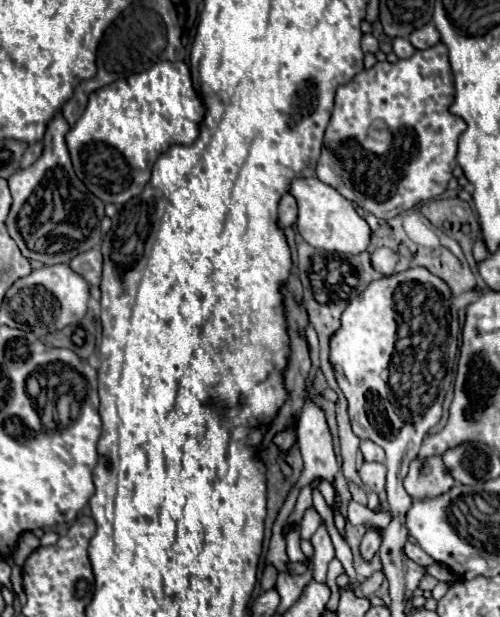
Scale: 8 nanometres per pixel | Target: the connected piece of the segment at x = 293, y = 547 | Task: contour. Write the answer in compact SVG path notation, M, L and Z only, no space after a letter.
M298 531L288 533L288 537L286 537L286 553L288 553L290 561L298 561L298 563L306 561L304 553L300 551L300 535L298 535Z

